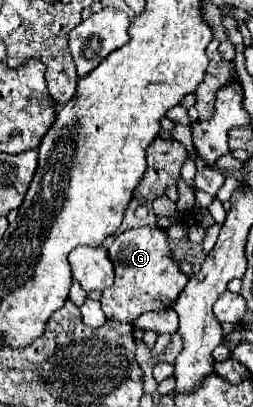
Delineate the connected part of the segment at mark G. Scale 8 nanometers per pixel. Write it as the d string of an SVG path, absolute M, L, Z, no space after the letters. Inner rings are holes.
M132 228L116 236L108 246L108 256L116 270L112 286L102 290L102 310L108 320L134 322L144 312L164 310L174 304L178 294L184 290L188 278L168 258L168 244L158 228Z

